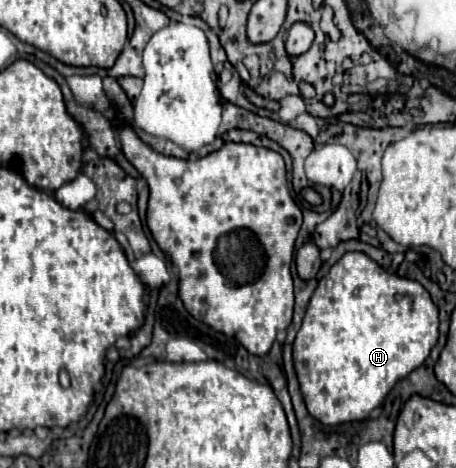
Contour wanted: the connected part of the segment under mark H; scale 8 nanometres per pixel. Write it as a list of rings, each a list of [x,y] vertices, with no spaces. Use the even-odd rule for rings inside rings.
[[[346,252],[330,268],[330,272],[324,278],[320,278],[320,282],[318,282],[318,286],[316,286],[312,298],[310,298],[310,304],[306,308],[306,316],[304,316],[304,322],[300,326],[300,332],[296,334],[296,340],[294,340],[294,368],[296,368],[296,374],[298,374],[300,390],[302,390],[308,412],[314,418],[318,418],[322,424],[342,424],[342,422],[366,420],[370,416],[370,412],[384,402],[384,398],[388,396],[388,392],[394,388],[396,382],[400,382],[412,370],[416,370],[418,366],[424,364],[424,360],[428,358],[428,354],[436,346],[436,342],[438,342],[438,308],[430,300],[430,294],[416,280],[400,278],[396,274],[386,272],[372,258],[368,258],[364,252]]]

